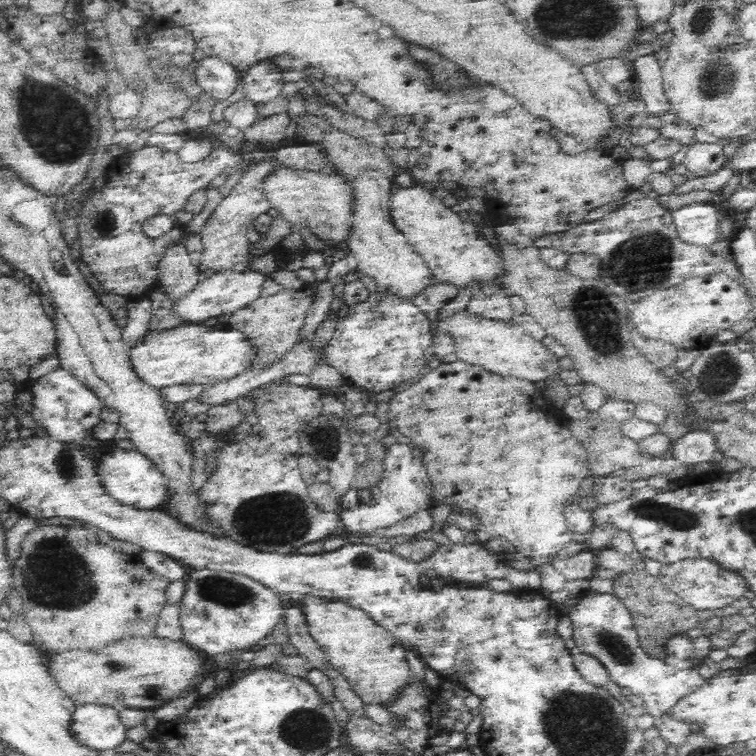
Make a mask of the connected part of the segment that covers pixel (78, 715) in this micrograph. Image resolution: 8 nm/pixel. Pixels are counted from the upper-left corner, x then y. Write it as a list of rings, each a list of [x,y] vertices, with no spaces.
[[[78,706],[71,714],[69,731],[72,738],[78,744],[97,752],[122,749],[126,743],[127,730],[117,710],[109,706]]]

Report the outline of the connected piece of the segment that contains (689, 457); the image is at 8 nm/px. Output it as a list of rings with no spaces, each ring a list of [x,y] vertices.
[[[713,430],[691,431],[677,440],[671,458],[678,465],[690,467],[712,461],[717,452],[717,436]]]

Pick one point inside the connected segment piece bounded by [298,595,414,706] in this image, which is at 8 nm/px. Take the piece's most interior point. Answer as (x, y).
(374, 662)

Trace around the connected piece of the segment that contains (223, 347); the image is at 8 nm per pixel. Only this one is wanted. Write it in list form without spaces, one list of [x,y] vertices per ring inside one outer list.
[[[183,324],[166,331],[149,331],[138,342],[127,347],[127,358],[132,370],[138,375],[144,384],[151,386],[154,390],[172,386],[175,384],[202,384],[207,387],[209,384],[232,378],[240,372],[252,366],[254,360],[254,347],[249,339],[246,339],[241,332],[232,330],[229,326],[217,325],[206,326],[200,324]]]

